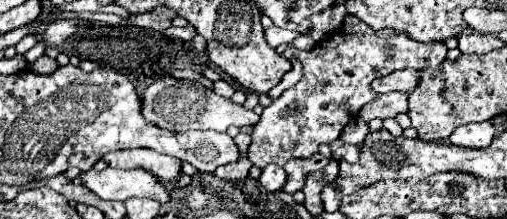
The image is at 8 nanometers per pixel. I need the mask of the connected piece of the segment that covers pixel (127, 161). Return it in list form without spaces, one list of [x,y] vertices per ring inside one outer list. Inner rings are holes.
[[[126,149],[112,151],[102,157],[110,167],[144,167],[150,169],[160,181],[172,181],[180,173],[180,161],[170,155],[162,155],[152,149]]]

